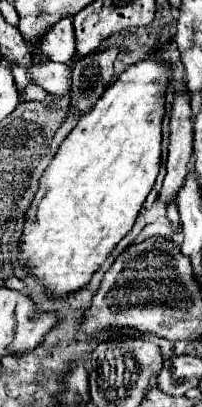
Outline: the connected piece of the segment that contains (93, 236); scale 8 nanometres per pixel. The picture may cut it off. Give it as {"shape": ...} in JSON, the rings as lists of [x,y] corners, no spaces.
{"shape":[[[148,54],[144,60],[128,66],[110,84],[100,102],[96,102],[94,110],[78,120],[76,128],[64,138],[54,160],[48,164],[44,176],[40,178],[36,196],[26,212],[18,260],[30,276],[38,278],[44,284],[48,296],[62,300],[86,288],[92,274],[100,270],[116,244],[132,230],[160,168],[162,118],[166,114],[164,94],[168,76],[168,66],[158,62],[154,54]]]}

